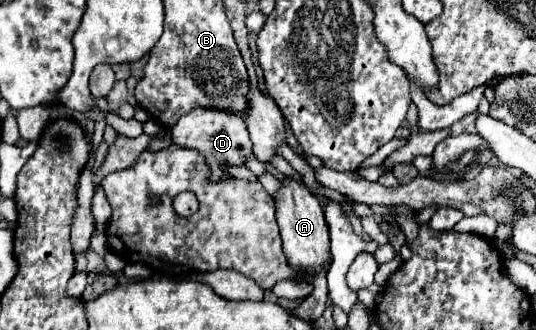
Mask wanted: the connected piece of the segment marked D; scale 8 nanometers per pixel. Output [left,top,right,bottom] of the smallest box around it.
[171,108,253,182]

